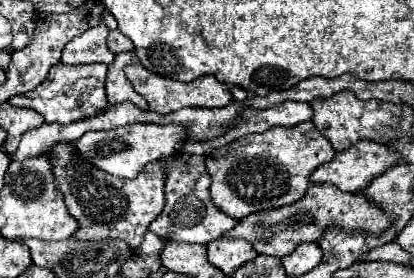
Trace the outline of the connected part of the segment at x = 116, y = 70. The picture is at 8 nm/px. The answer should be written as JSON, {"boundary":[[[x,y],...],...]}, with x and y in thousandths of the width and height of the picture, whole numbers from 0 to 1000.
{"boundary":[[[290,191],[275,205],[275,219],[261,234],[261,277],[256,277],[256,335],[261,335],[261,371],[295,371],[295,363],[319,363],[338,392],[357,392],[357,371],[338,356],[338,342],[324,327],[319,299],[300,270],[300,241],[319,227],[319,191]]]}

